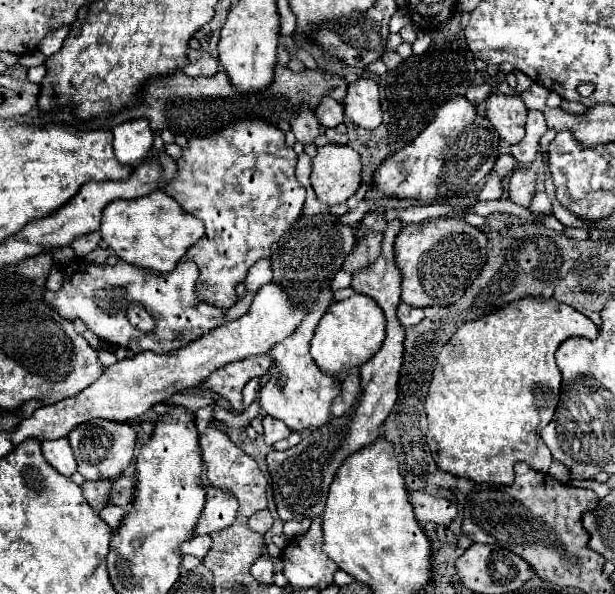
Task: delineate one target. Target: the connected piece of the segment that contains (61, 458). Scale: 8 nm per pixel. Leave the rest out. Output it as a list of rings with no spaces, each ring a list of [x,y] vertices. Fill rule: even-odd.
[[[66,437],[64,439],[54,439],[54,441],[44,441],[42,451],[44,451],[44,457],[48,459],[48,463],[54,469],[58,469],[62,475],[70,477],[76,471],[76,459],[72,455],[70,443],[68,443]]]

